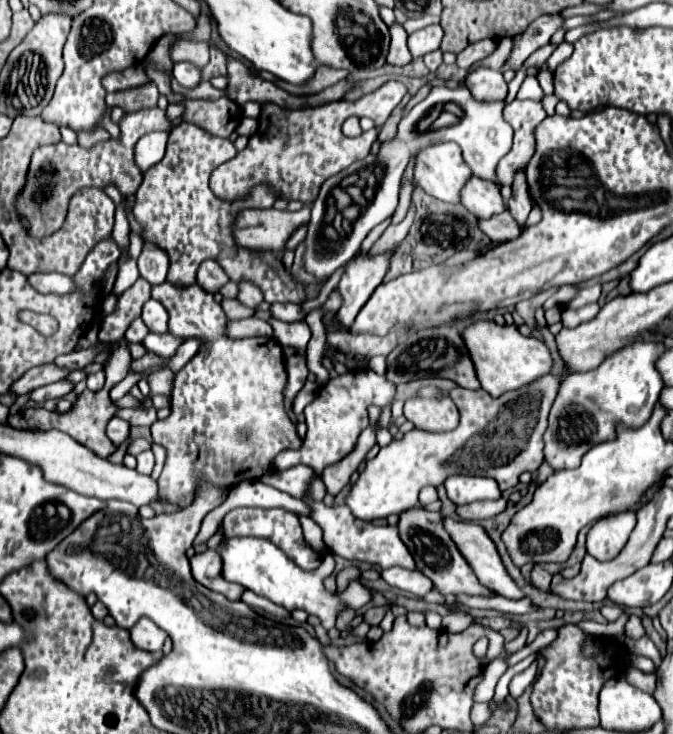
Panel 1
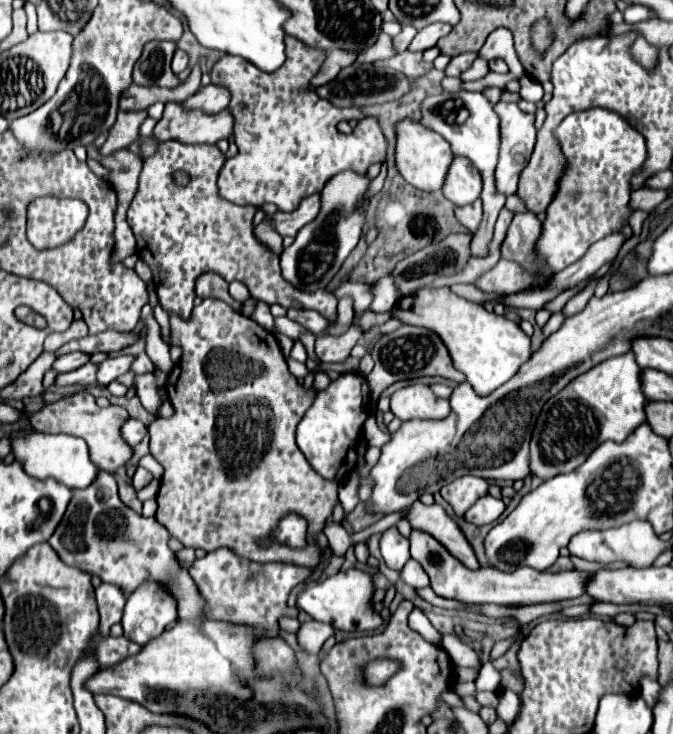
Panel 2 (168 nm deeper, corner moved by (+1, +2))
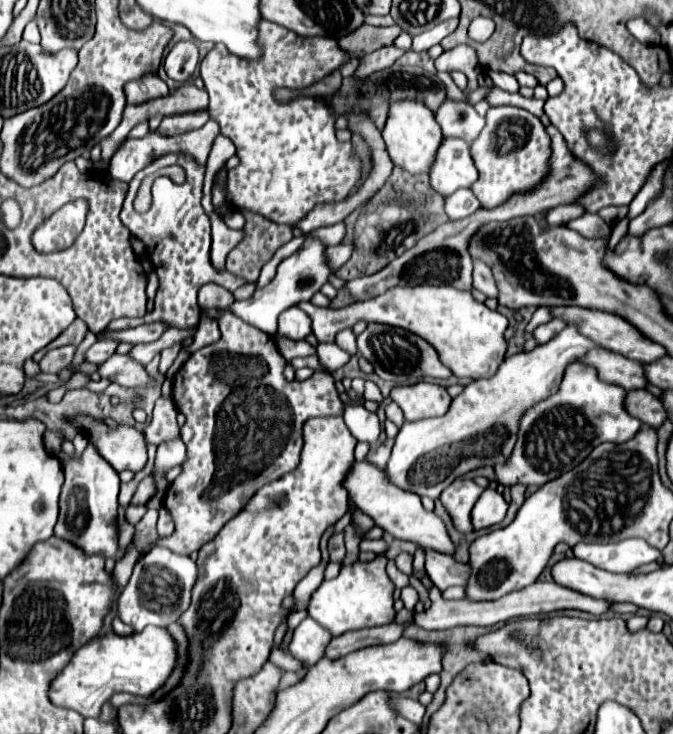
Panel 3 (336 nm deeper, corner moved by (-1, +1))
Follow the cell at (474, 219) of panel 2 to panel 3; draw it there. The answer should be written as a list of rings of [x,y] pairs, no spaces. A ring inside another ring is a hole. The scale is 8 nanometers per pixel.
[[[459,189],[457,193],[453,193],[453,195],[449,195],[449,197],[445,199],[445,213],[447,213],[449,217],[455,217],[455,221],[469,217],[469,215],[475,213],[479,207],[481,207],[481,205],[479,205],[479,201],[473,197],[471,189]]]

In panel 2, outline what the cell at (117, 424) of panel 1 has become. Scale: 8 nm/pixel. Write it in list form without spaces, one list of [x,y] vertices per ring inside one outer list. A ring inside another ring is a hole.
[[[129,418],[129,420],[123,424],[121,430],[123,430],[123,436],[125,436],[125,440],[127,440],[129,446],[139,444],[139,442],[145,438],[145,434],[147,434],[147,426],[145,426],[141,420],[133,420],[133,418]]]

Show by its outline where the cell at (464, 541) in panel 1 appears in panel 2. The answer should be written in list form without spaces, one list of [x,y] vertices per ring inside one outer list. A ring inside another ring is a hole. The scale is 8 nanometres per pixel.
[[[417,500],[407,508],[405,518],[409,520],[413,530],[425,532],[433,536],[437,542],[441,542],[461,564],[465,564],[467,568],[479,568],[473,548],[469,546],[465,536],[461,536],[457,524],[447,516],[447,512],[441,506],[425,506]]]

